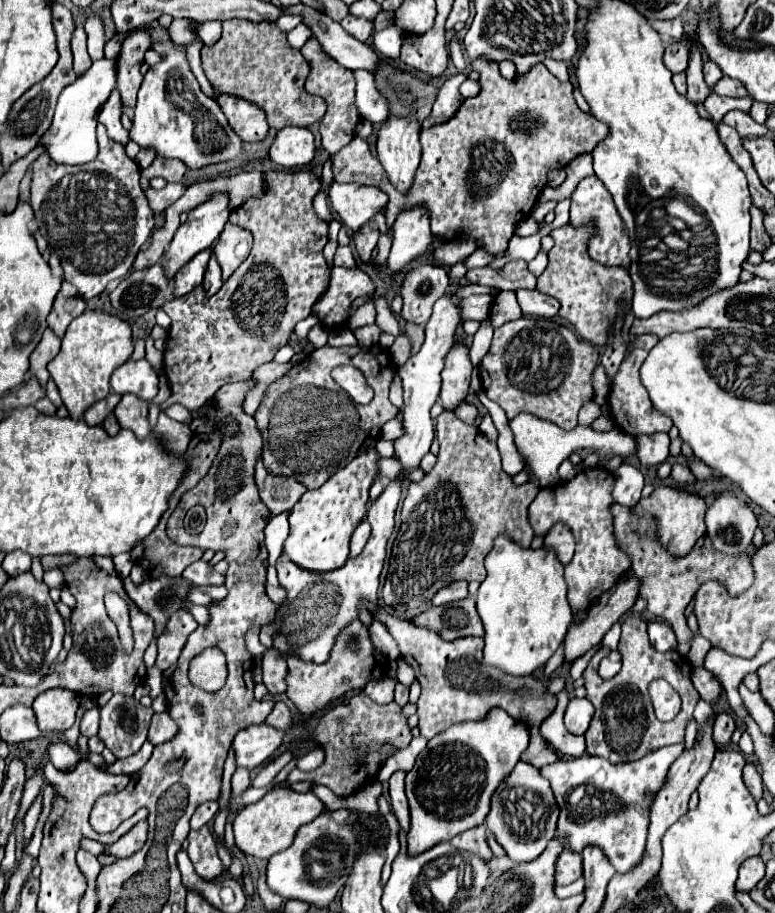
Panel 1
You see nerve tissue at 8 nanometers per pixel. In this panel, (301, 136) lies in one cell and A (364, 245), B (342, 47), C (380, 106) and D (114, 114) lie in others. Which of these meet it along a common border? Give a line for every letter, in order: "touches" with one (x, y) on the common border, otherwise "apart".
A: apart
B: apart
C: apart
D: apart

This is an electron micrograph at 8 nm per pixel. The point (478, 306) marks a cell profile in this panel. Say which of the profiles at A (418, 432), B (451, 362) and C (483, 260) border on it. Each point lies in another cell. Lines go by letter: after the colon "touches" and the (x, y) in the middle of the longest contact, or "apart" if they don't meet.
A: touches (461, 310)
B: apart
C: apart

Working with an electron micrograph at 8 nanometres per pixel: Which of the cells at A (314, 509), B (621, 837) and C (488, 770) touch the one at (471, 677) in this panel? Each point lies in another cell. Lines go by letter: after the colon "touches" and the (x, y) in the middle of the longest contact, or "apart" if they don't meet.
A: apart
B: touches (551, 762)
C: touches (484, 719)

